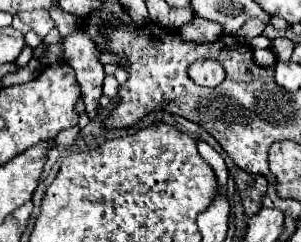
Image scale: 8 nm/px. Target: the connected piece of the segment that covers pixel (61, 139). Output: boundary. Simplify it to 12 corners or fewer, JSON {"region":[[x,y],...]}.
{"region":[[79,126],[61,130],[53,148],[71,146],[79,134]]}

